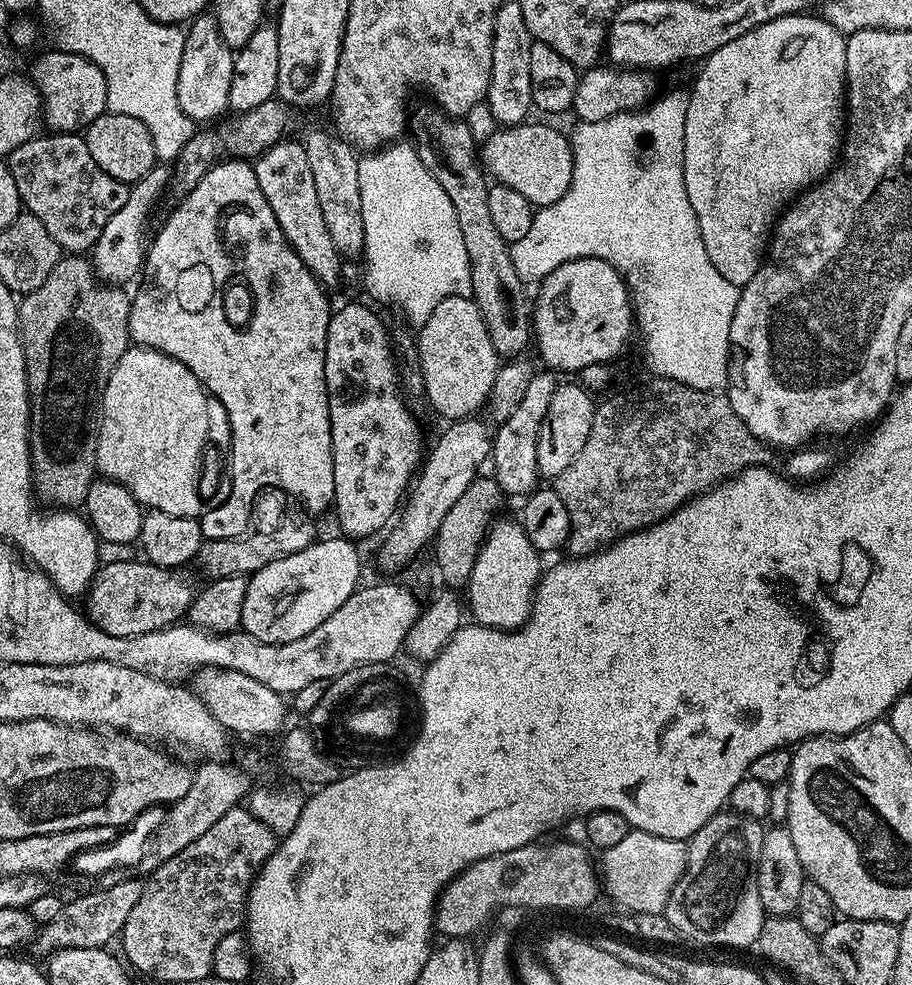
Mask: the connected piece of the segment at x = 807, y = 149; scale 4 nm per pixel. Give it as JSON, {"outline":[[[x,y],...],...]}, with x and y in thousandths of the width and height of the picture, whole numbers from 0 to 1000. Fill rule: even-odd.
{"outline":[[[900,15],[862,16],[849,18],[849,22],[840,22],[840,26],[831,26],[822,30],[822,35],[814,35],[814,39],[805,39],[805,43],[796,43],[796,47],[787,47],[787,51],[783,51],[783,55],[773,57],[766,66],[768,74],[764,75],[759,89],[757,88],[752,112],[752,136],[750,137],[752,197],[757,197],[757,209],[761,209],[761,217],[770,234],[770,246],[774,246],[774,258],[779,258],[779,266],[783,266],[787,278],[792,278],[796,286],[815,290],[822,286],[822,282],[827,282],[827,278],[831,278],[840,260],[840,253],[844,248],[844,237],[850,232],[860,212],[913,174],[928,133],[925,76],[928,75],[929,46],[930,42],[925,34],[914,30],[914,26],[910,26],[910,22],[902,20]]]}

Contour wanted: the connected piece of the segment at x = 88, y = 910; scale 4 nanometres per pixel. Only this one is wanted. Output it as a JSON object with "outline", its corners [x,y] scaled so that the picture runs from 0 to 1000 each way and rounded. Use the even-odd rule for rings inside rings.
{"outline":[[[132,893],[128,897],[123,897],[120,902],[110,902],[106,906],[96,906],[93,910],[83,910],[76,913],[70,919],[68,928],[59,932],[59,936],[47,939],[41,945],[37,955],[37,962],[47,969],[56,969],[69,962],[112,962],[122,959],[122,954],[126,955],[138,940],[138,932],[143,932],[143,924],[147,924],[151,912],[156,912],[157,896],[149,893]]]}

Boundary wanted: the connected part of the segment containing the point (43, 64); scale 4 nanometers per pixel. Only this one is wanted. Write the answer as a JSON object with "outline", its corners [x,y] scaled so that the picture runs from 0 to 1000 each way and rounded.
{"outline":[[[63,51],[63,53],[48,53],[35,65],[33,72],[35,86],[44,93],[44,104],[46,107],[46,122],[49,127],[54,126],[57,134],[82,134],[96,129],[103,120],[107,120],[118,110],[118,101],[116,99],[116,75],[103,67],[103,63],[95,61],[90,55],[81,55]]]}

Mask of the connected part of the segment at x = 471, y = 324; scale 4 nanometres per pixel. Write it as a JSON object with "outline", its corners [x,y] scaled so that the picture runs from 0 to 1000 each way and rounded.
{"outline":[[[499,301],[498,303],[489,303],[489,307],[480,307],[480,311],[476,311],[476,319],[471,319],[471,323],[467,323],[467,327],[459,330],[458,337],[461,342],[456,345],[456,357],[461,360],[461,382],[465,385],[465,398],[469,401],[469,406],[474,409],[474,414],[482,422],[488,422],[488,427],[495,428],[498,426],[511,426],[523,421],[522,418],[532,413],[535,409],[535,401],[542,392],[542,384],[545,378],[548,377],[550,369],[549,362],[545,361],[542,351],[537,347],[537,339],[533,335],[533,327],[529,323],[529,319],[524,315],[521,305],[511,301]]]}

